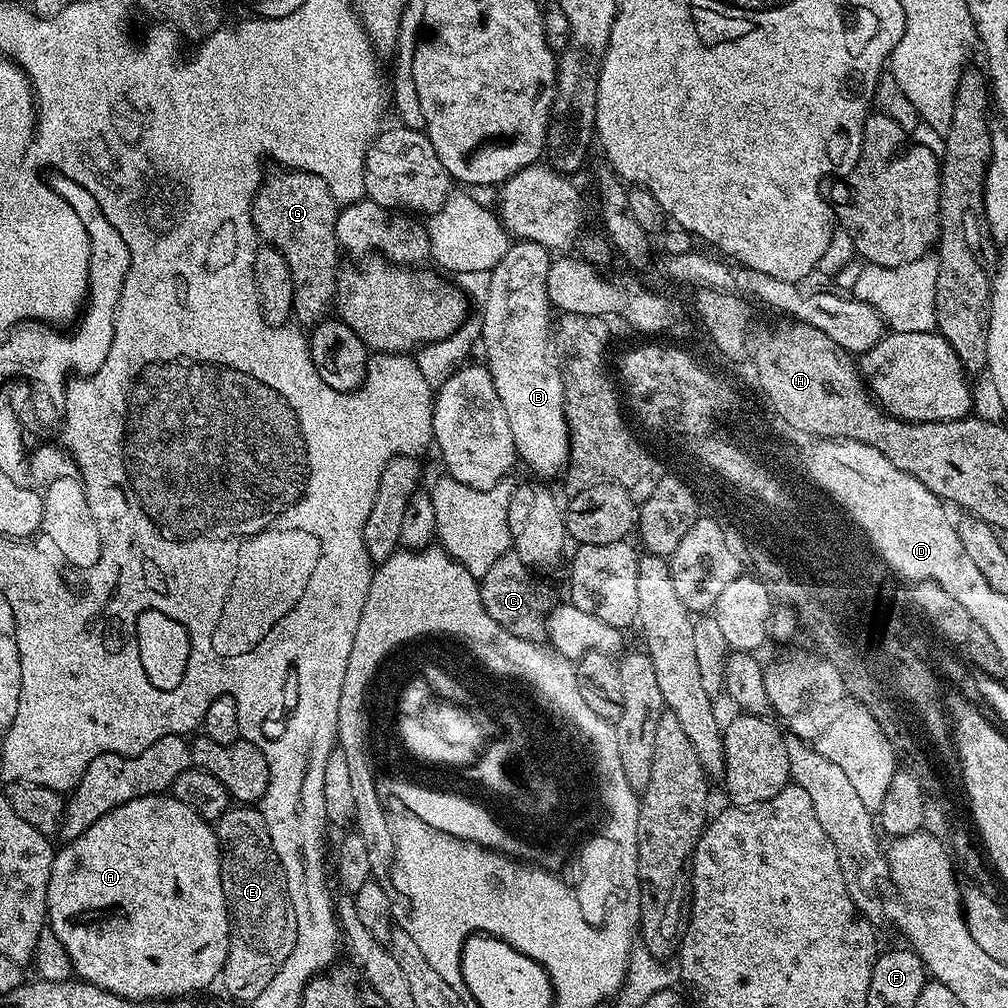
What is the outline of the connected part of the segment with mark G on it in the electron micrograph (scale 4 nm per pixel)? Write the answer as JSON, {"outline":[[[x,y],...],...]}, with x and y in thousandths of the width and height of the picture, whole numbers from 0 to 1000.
{"outline":[[[274,170],[278,171],[272,172],[271,175],[263,174],[258,180],[258,187],[254,189],[254,195],[250,197],[250,219],[257,237],[263,243],[275,246],[280,252],[280,256],[284,256],[284,264],[288,264],[290,313],[293,316],[298,316],[299,322],[313,323],[326,313],[333,293],[333,275],[335,273],[333,212],[335,199],[331,196],[327,185],[323,185],[323,181],[319,181],[319,177],[315,177],[311,171]]]}

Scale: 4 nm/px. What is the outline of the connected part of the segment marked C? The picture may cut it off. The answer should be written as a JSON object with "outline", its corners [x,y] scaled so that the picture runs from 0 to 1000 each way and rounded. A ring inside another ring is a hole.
{"outline":[[[505,546],[496,551],[494,558],[490,558],[490,562],[486,562],[486,565],[482,565],[482,569],[475,572],[474,576],[478,599],[482,601],[487,613],[510,630],[517,631],[519,635],[531,636],[541,630],[546,598],[544,599],[544,591],[540,588],[539,581],[531,579],[527,570],[529,568],[518,554]]]}

